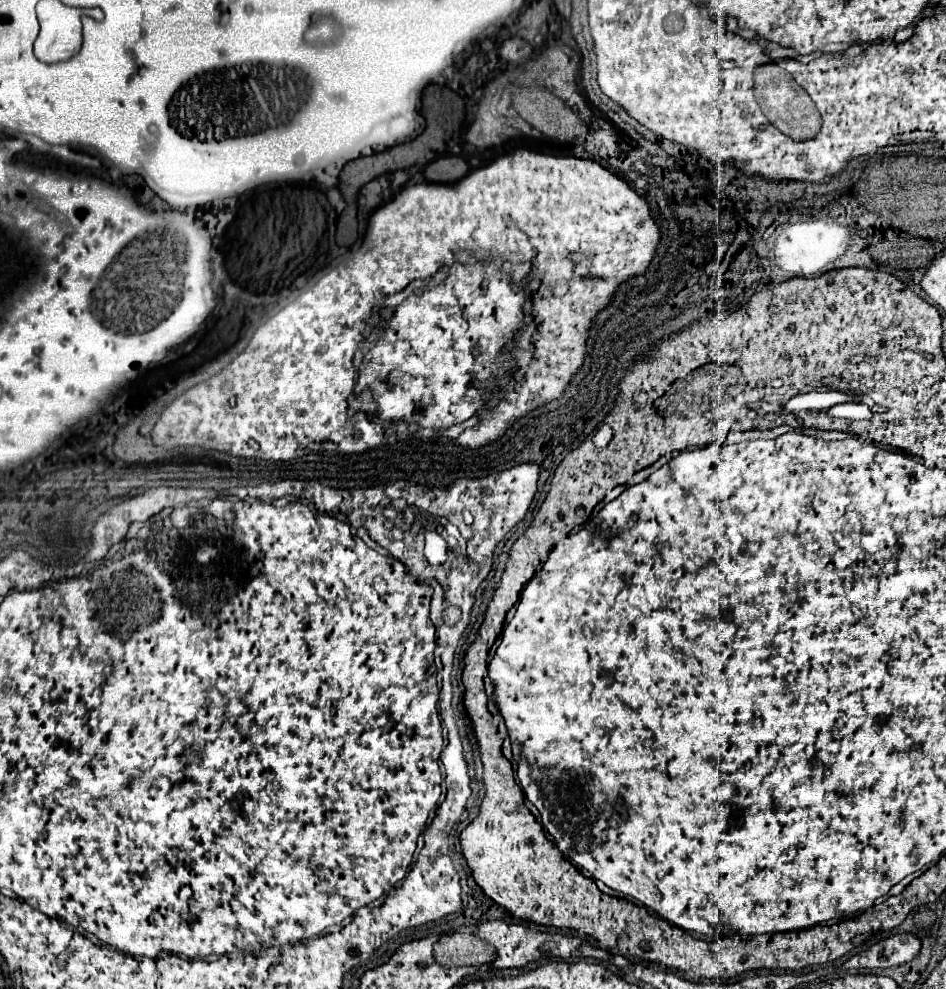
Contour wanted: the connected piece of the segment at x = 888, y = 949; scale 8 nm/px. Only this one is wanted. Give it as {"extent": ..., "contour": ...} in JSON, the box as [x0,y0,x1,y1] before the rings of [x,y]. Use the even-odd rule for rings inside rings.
{"extent":[864,934,920,968],"contour":[[[892,934],[864,952],[868,968],[890,968],[912,960],[920,952],[920,938],[914,934]]]}

